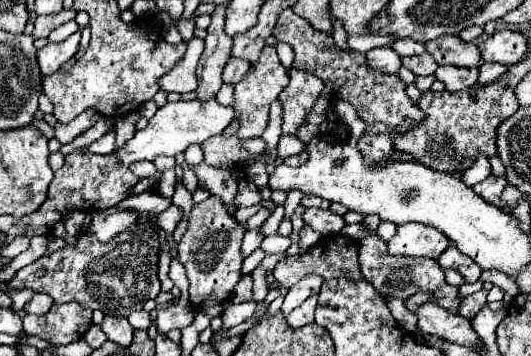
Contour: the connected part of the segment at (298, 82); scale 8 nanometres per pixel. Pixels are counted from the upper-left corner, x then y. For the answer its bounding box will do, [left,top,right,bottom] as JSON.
[278,68,323,136]

